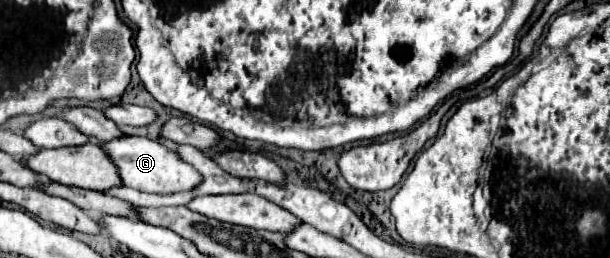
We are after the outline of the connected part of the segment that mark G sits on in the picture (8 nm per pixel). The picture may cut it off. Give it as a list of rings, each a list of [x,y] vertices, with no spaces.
[[[123,135],[123,137],[115,137],[115,141],[105,141],[105,143],[99,143],[95,137],[91,137],[89,141],[97,143],[107,153],[107,157],[111,157],[123,185],[127,187],[147,193],[177,193],[177,191],[187,191],[201,181],[199,173],[191,165],[181,161],[179,155],[175,155],[161,143],[151,141],[147,137]]]

